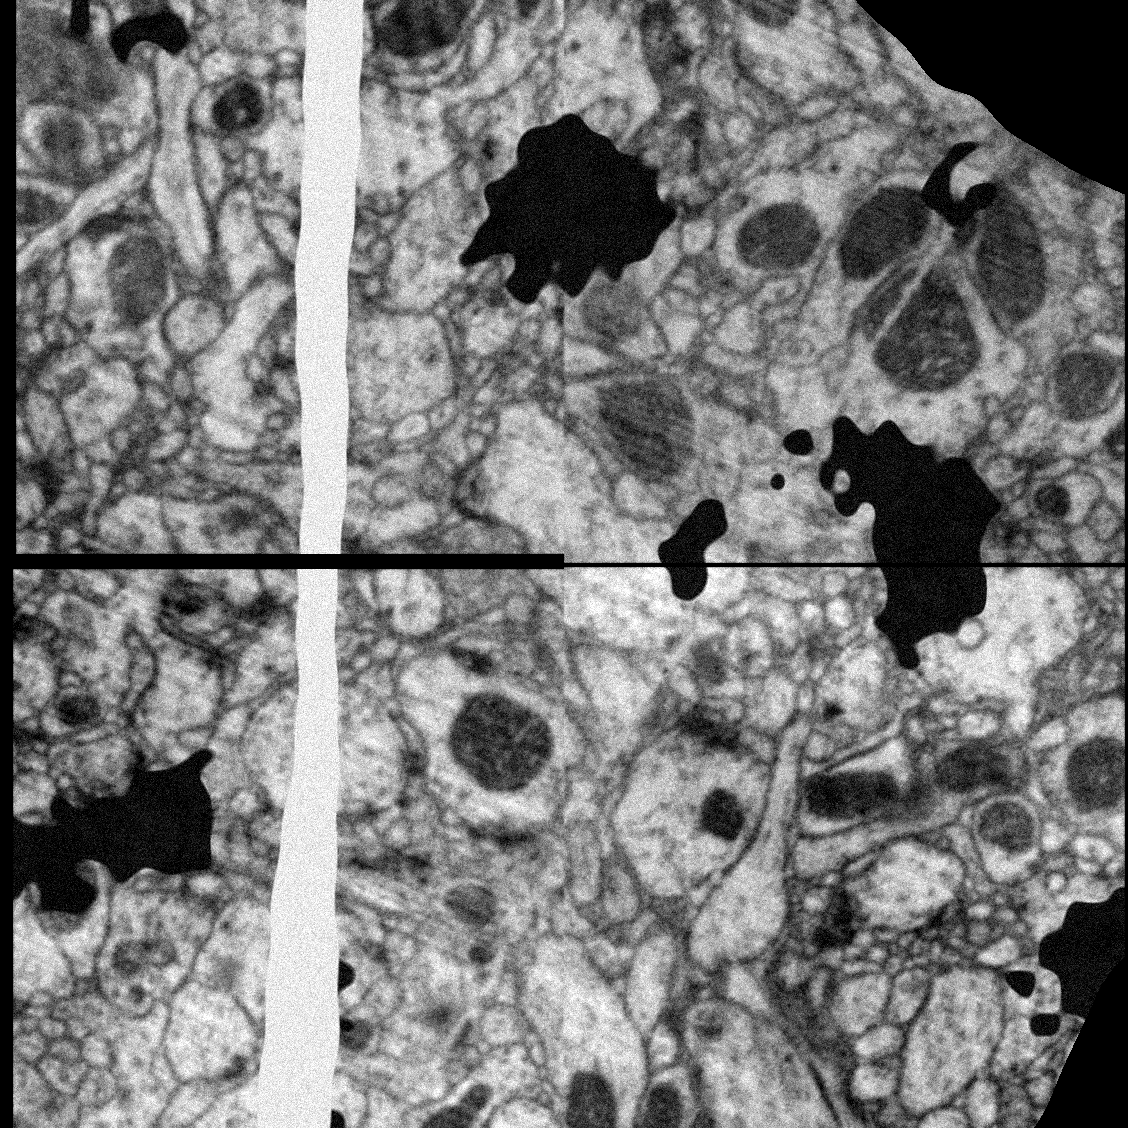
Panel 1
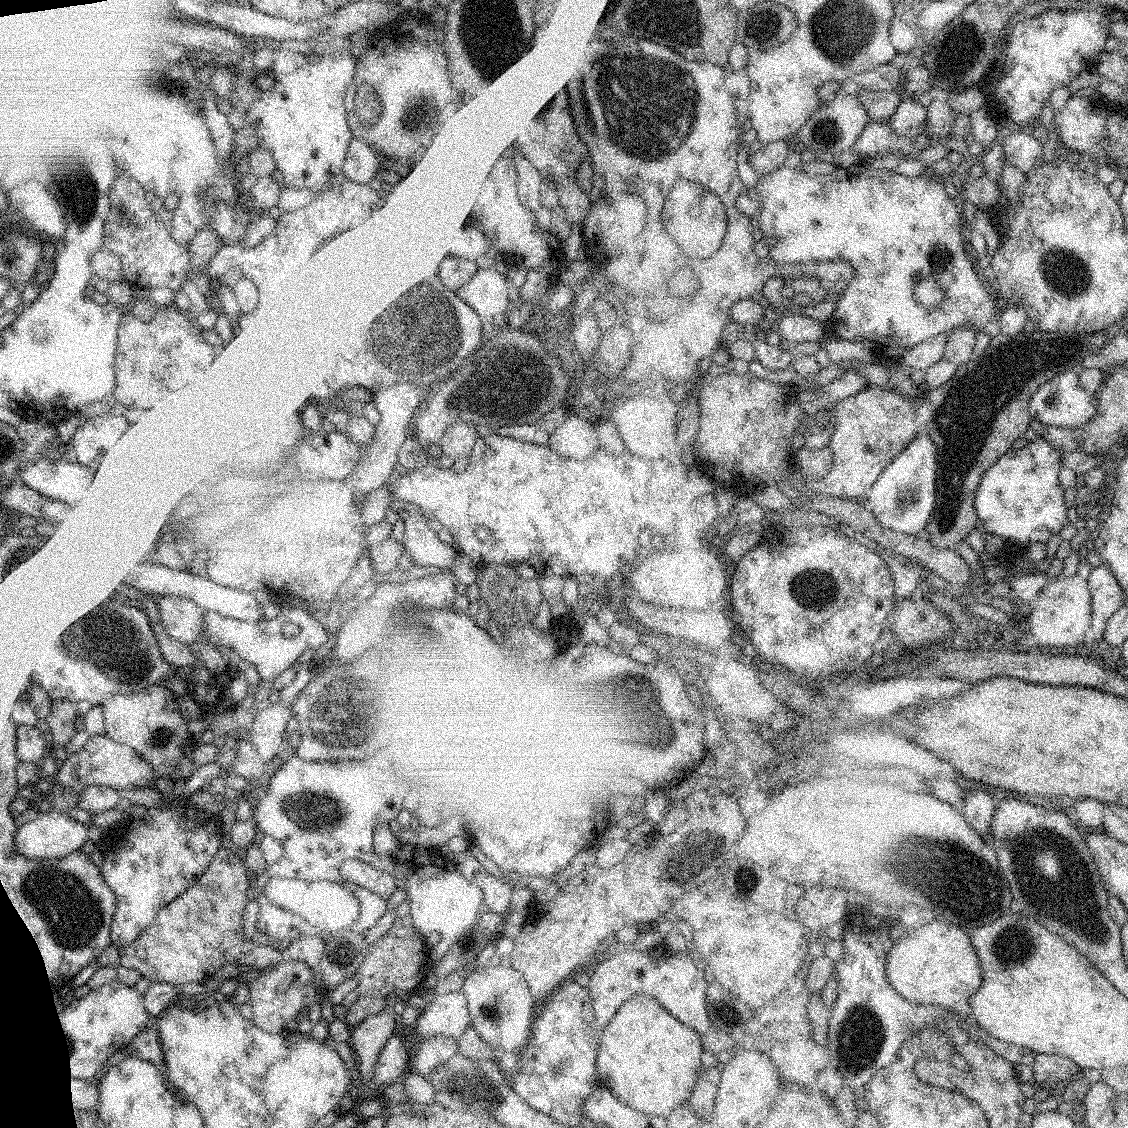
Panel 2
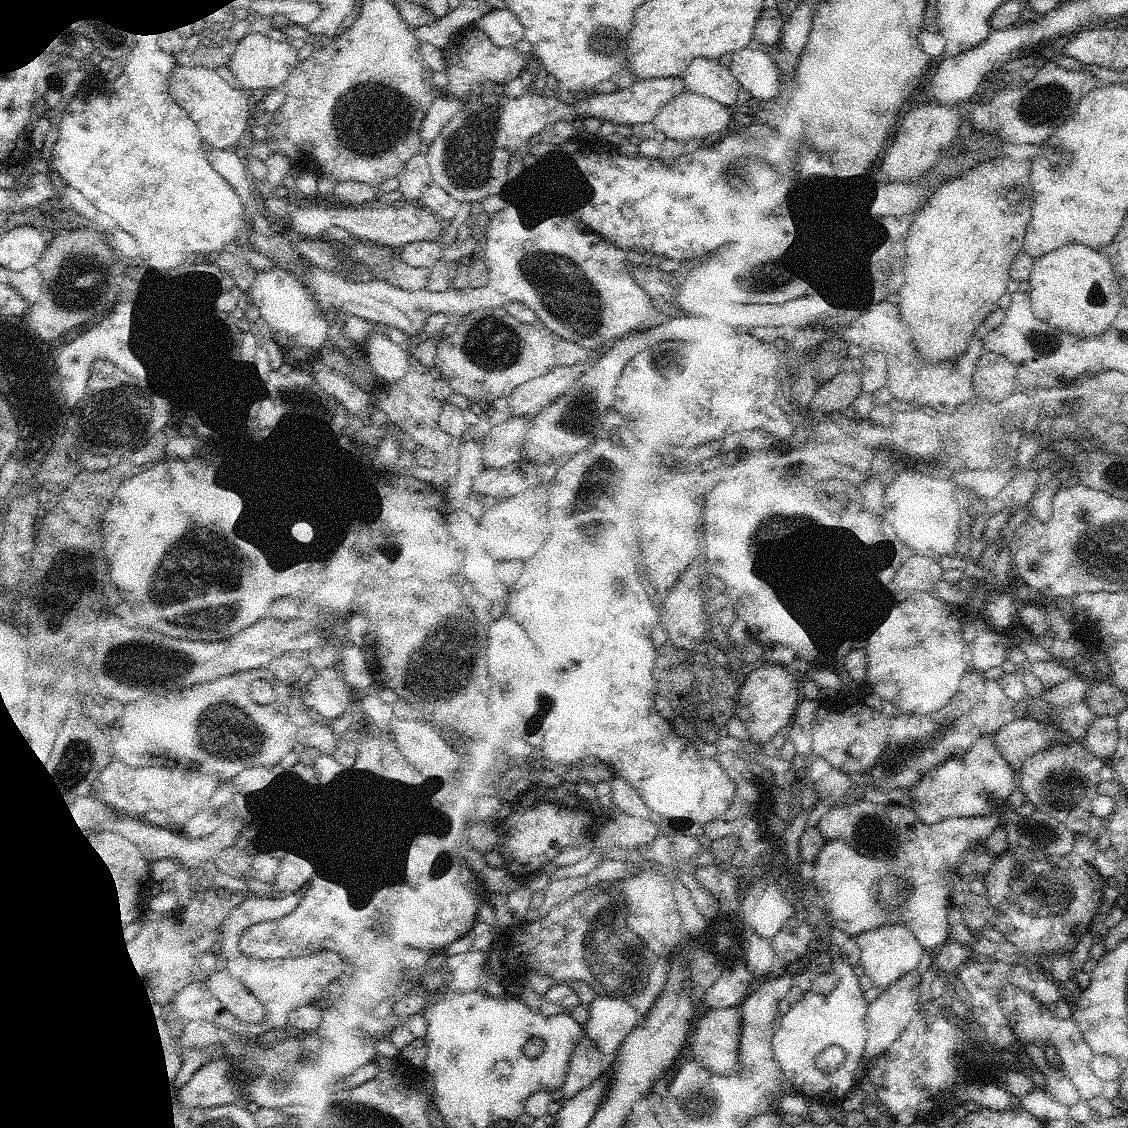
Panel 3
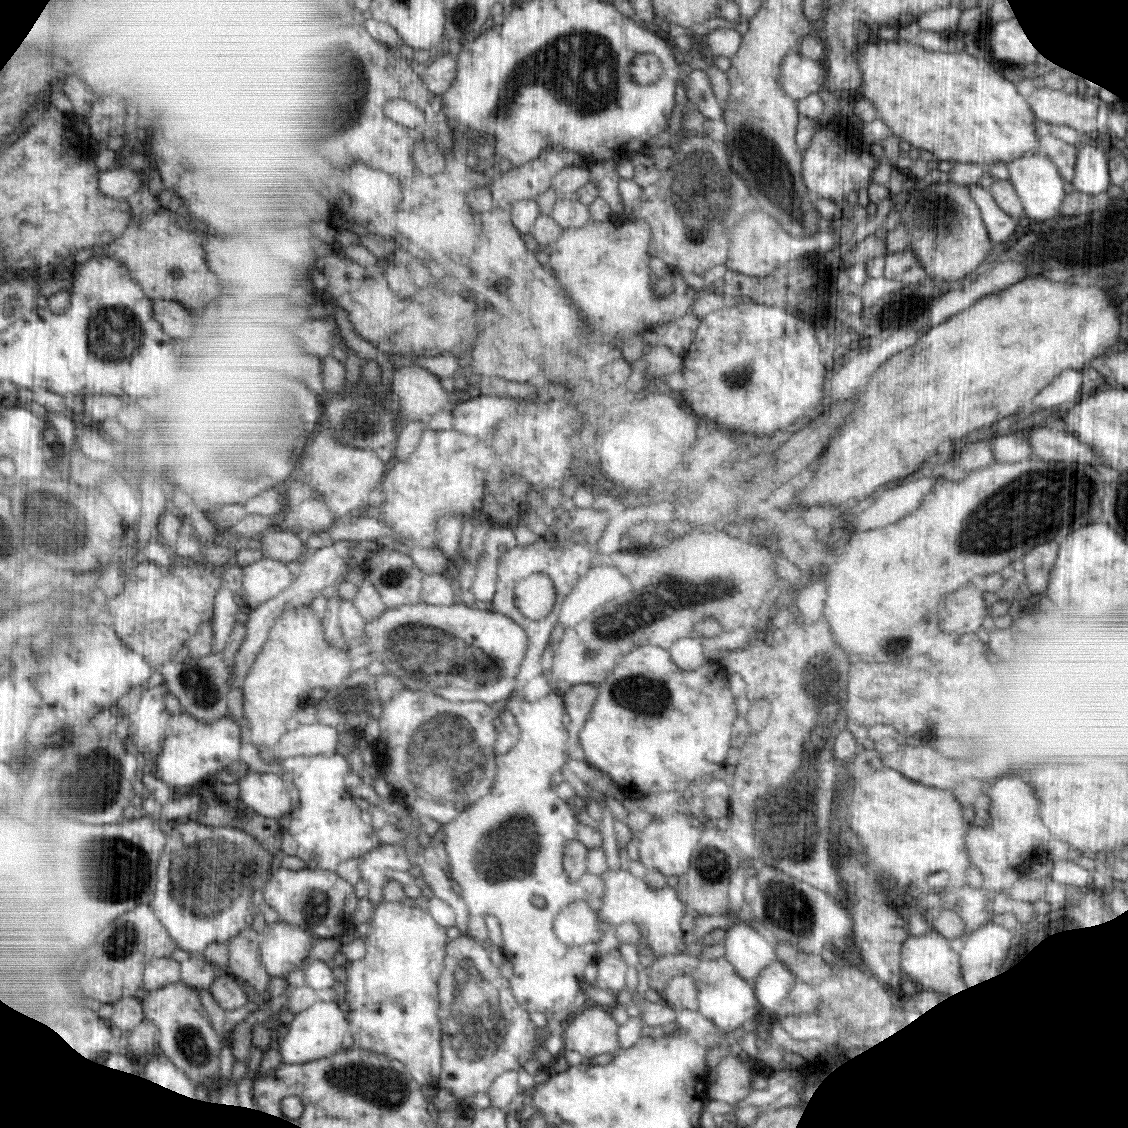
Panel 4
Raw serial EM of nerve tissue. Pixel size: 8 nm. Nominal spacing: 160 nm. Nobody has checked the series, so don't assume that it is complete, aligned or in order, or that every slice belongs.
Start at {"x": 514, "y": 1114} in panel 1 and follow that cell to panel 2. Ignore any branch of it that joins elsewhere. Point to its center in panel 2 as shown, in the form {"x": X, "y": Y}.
{"x": 938, "y": 964}

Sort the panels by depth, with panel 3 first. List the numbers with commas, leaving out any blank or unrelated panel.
3, 1, 2, 4

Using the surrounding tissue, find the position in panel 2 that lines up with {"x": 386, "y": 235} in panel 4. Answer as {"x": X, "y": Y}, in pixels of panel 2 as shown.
{"x": 615, "y": 254}

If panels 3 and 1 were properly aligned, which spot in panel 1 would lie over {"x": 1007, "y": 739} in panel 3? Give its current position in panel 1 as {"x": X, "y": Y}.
{"x": 175, "y": 757}

